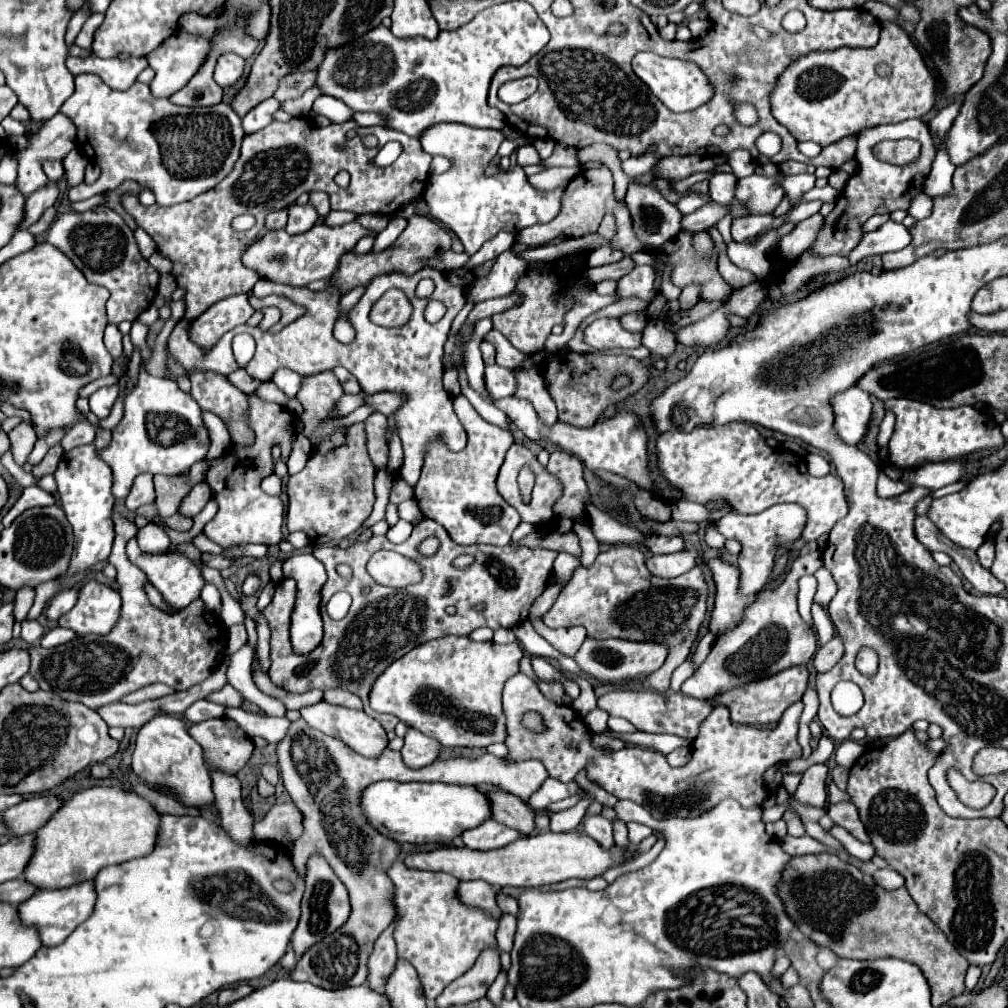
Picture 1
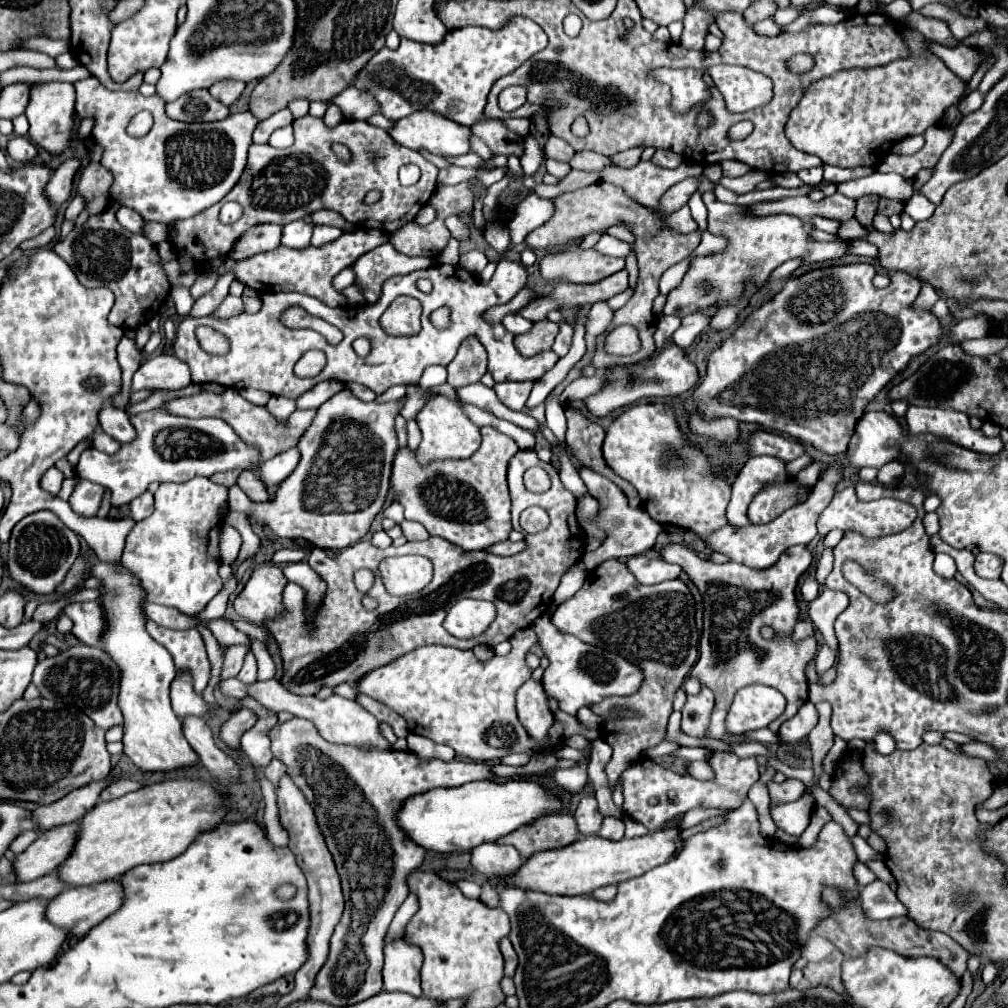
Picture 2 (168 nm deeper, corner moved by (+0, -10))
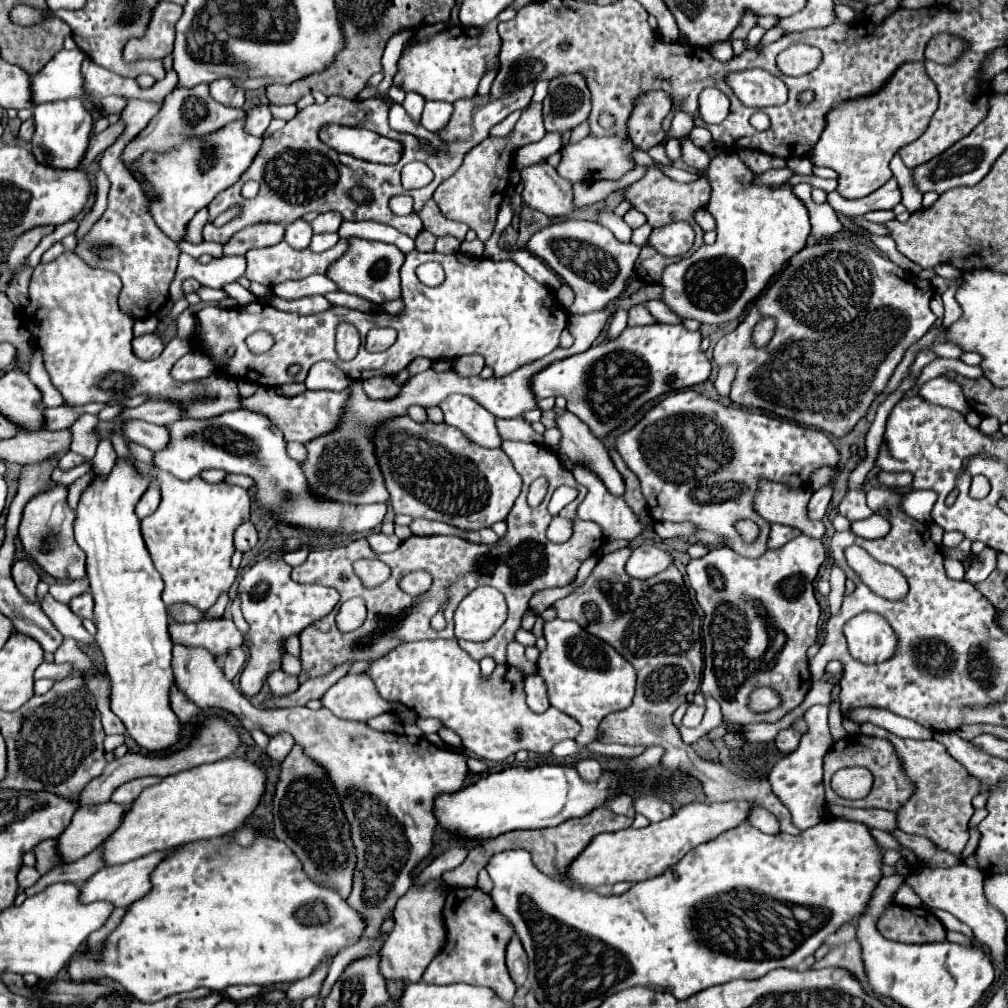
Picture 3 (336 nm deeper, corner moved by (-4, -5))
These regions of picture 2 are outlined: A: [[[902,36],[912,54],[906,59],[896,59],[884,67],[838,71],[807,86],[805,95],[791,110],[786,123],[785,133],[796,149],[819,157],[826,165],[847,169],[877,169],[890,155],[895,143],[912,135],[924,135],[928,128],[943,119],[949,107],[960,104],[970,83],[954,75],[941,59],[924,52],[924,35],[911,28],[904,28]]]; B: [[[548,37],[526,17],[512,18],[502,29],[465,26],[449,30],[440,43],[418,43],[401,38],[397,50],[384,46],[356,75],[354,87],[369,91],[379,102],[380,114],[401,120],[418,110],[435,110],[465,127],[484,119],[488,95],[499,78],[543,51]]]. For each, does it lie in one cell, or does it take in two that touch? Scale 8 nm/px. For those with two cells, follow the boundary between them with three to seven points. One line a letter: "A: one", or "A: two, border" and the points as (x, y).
A: one
B: one

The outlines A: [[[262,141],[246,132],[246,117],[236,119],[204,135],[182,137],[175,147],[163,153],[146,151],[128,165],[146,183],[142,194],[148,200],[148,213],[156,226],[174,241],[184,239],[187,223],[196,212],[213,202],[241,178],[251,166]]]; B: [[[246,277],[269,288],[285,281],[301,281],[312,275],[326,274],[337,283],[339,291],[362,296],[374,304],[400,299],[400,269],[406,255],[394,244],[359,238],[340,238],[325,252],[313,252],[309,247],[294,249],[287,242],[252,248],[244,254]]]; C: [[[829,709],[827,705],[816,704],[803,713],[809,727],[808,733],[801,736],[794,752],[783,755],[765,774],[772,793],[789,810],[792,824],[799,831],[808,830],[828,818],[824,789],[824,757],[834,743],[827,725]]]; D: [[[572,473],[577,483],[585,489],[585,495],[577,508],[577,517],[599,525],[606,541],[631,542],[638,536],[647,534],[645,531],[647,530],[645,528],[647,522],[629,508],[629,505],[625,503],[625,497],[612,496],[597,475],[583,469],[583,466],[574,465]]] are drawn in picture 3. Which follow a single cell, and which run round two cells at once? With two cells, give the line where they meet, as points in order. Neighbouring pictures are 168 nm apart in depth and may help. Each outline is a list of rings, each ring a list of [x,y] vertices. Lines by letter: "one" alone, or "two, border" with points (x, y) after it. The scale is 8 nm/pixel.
A: one
B: two, border (348, 239), (347, 250), (326, 270), (326, 273)
C: one
D: one

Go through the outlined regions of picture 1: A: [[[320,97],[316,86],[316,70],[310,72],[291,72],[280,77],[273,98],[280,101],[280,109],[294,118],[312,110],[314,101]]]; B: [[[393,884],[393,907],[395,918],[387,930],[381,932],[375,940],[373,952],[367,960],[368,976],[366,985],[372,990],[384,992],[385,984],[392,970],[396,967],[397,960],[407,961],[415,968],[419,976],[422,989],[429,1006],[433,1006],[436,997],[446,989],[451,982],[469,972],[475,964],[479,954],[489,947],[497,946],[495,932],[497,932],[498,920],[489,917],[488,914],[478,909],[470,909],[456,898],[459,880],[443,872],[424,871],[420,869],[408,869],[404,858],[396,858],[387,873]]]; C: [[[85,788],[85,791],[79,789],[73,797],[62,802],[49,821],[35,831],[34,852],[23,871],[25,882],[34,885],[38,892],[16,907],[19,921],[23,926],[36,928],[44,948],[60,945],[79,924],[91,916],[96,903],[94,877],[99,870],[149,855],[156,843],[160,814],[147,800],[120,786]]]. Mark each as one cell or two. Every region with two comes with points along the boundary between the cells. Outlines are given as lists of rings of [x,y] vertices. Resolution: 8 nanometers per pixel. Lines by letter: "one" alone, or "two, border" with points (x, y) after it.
A: two, border (315, 86), (311, 86), (295, 98), (280, 102)
B: two, border (393, 923), (393, 940), (395, 954), (398, 959)
C: two, border (93, 881), (82, 880), (64, 888), (38, 890)

